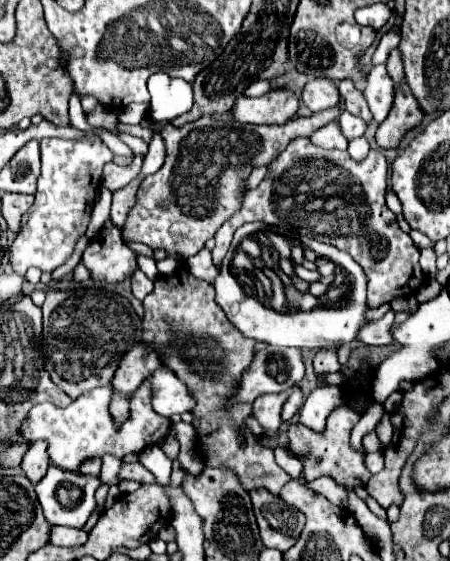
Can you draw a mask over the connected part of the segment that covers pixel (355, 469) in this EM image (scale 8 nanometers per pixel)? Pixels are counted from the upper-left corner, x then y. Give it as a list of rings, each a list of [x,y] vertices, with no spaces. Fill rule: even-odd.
[[[345,403],[345,405],[339,405],[337,409],[333,409],[333,413],[326,420],[325,431],[321,435],[317,435],[315,431],[311,431],[305,425],[299,425],[299,423],[289,425],[289,429],[287,429],[287,435],[289,435],[289,441],[291,441],[289,451],[303,461],[305,481],[313,481],[313,479],[317,479],[321,475],[331,475],[341,487],[343,485],[349,485],[349,487],[365,485],[369,481],[371,473],[365,469],[363,455],[355,453],[349,447],[349,433],[351,433],[353,425],[359,419],[361,419],[361,415]],[[303,453],[305,453],[305,457],[303,457]]]

